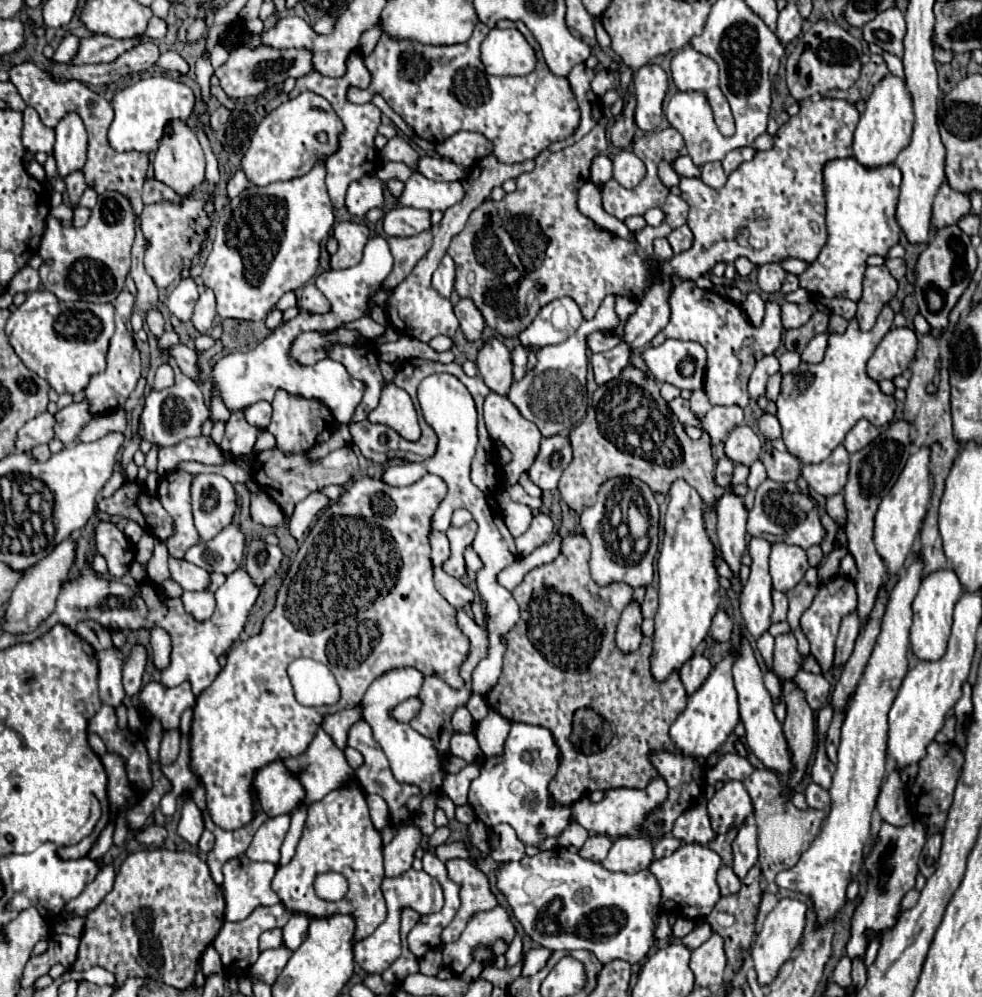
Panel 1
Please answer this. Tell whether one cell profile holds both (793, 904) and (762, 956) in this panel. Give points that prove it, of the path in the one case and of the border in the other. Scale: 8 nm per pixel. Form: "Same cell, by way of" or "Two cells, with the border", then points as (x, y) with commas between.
Same cell, by way of (780, 931)

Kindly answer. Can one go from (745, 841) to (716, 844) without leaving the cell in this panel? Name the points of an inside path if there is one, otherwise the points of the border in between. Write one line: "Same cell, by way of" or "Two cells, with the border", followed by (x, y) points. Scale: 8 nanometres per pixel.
Two cells, with the border (732, 866), (732, 844), (734, 838), (736, 837), (737, 829)

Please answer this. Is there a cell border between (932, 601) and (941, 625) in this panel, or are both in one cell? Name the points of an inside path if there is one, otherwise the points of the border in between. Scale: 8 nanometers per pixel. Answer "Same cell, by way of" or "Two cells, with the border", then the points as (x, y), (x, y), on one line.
Same cell, by way of (937, 613)

